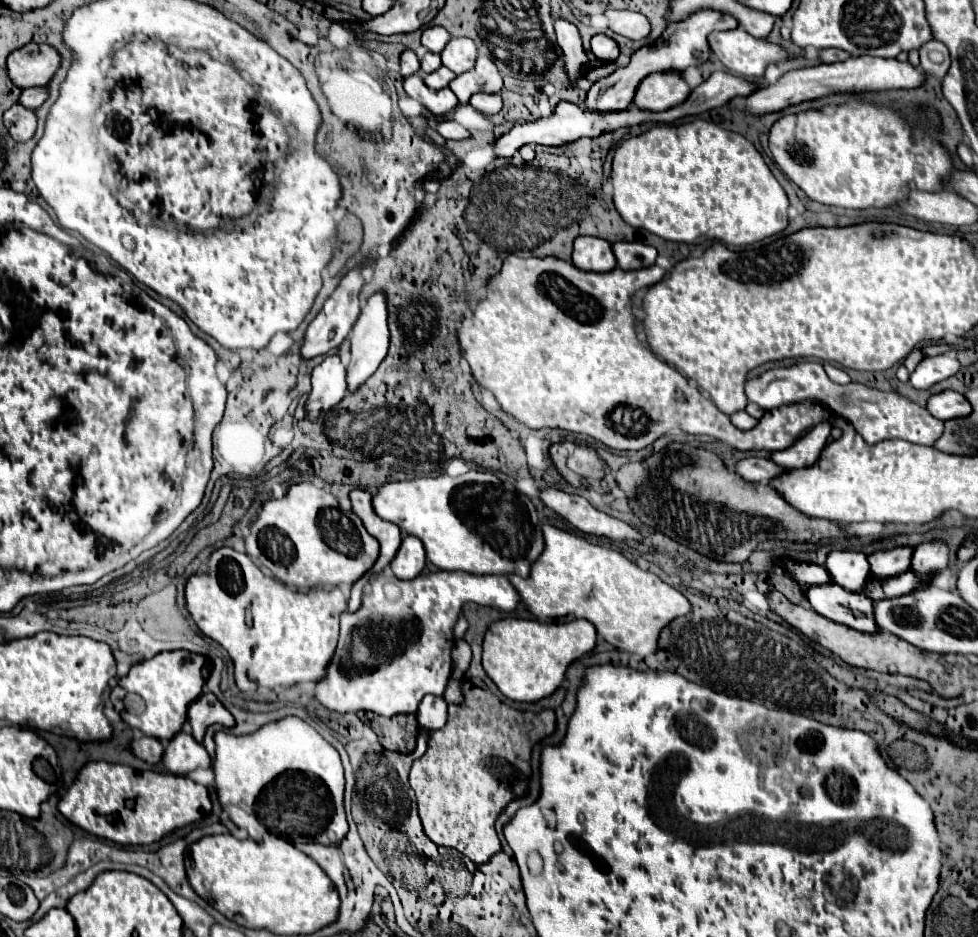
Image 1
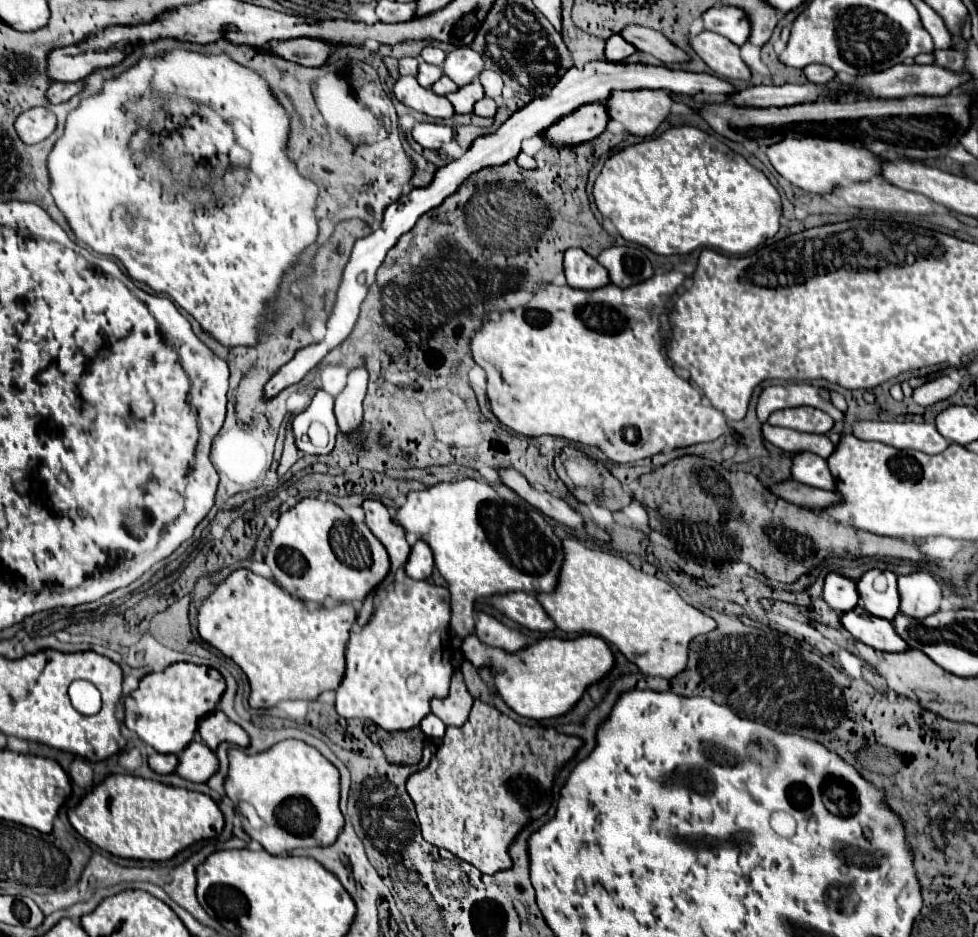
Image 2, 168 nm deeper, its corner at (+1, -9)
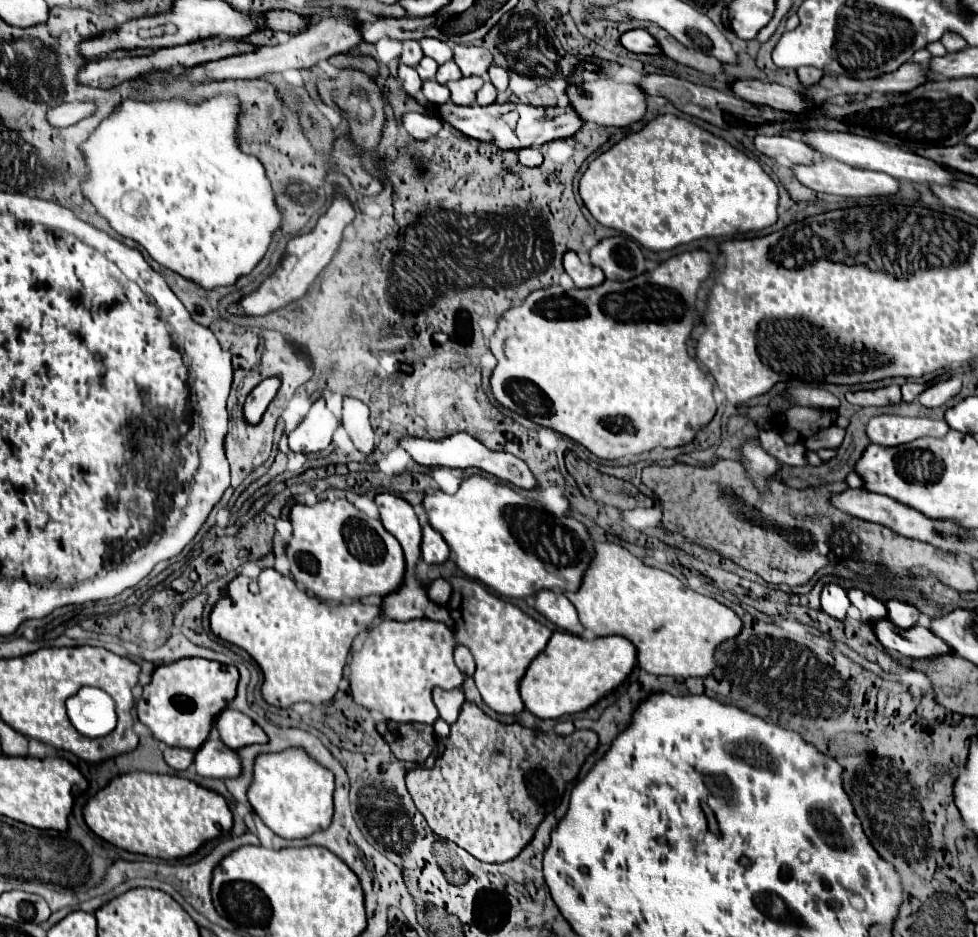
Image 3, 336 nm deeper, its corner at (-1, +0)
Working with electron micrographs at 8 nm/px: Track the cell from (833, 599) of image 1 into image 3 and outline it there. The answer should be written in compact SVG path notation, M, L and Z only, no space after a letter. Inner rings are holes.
M888 617L882 621L872 623L876 639L892 653L910 657L910 659L926 659L950 653L950 647L930 633L926 627L910 627L910 629L898 629Z

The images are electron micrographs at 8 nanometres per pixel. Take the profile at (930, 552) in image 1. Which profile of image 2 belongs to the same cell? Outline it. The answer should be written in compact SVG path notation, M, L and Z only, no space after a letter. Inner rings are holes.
M914 572L898 578L900 612L910 618L926 618L940 606L940 584L928 572Z

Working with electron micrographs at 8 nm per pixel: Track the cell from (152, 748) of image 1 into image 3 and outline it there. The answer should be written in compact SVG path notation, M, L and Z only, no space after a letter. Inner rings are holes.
M168 747L164 751L164 761L176 771L188 769L190 763L192 763L192 757L194 757L194 751L188 751L188 749L182 749L182 747Z

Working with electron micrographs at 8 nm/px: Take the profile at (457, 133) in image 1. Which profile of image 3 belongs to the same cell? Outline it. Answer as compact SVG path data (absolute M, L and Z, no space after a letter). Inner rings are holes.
M406 113L402 117L402 127L418 141L426 141L430 137L434 137L436 133L440 133L442 129L442 121L436 117L428 117L428 115L420 115L420 113Z

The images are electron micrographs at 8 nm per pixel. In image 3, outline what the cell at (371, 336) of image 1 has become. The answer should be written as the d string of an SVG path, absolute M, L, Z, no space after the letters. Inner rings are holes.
M344 397L344 407L342 407L342 427L350 435L352 443L362 451L370 453L376 445L376 437L370 425L370 409L354 399L354 397Z

